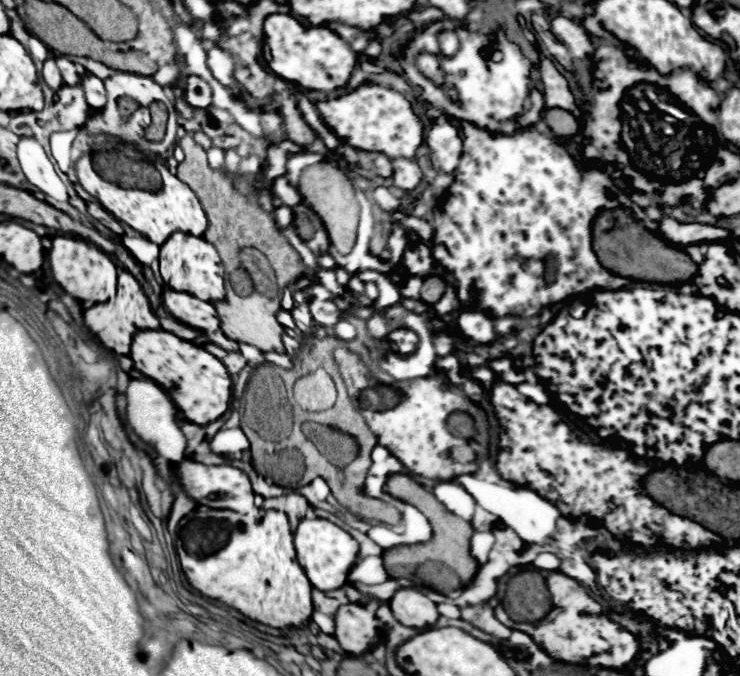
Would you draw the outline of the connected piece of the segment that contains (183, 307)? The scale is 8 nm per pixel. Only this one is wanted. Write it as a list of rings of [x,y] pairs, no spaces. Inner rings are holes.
[[[174,289],[164,291],[164,307],[174,319],[180,319],[182,323],[212,333],[220,329],[220,319],[216,317],[216,309],[212,303],[202,301],[194,295],[180,293]]]

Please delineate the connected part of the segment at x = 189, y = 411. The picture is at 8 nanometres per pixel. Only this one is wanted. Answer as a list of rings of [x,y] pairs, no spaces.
[[[164,329],[138,331],[132,341],[134,367],[148,379],[160,383],[184,413],[184,417],[196,425],[208,425],[228,411],[232,397],[232,379],[226,365],[190,341],[184,341]]]

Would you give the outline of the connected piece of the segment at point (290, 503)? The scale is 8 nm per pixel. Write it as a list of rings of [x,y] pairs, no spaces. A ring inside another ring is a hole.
[[[292,491],[288,495],[282,495],[282,497],[274,497],[274,499],[264,499],[261,495],[255,495],[254,503],[258,508],[264,507],[264,509],[276,509],[276,511],[284,511],[290,519],[290,525],[292,525],[292,531],[296,531],[300,519],[304,519],[306,511],[308,511],[308,501]]]

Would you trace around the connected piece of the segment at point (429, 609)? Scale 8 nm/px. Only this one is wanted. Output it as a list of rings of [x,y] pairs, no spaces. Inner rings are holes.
[[[414,587],[398,589],[390,599],[390,609],[394,617],[406,625],[416,629],[426,629],[426,625],[434,625],[438,619],[436,603],[432,603],[424,593]]]

